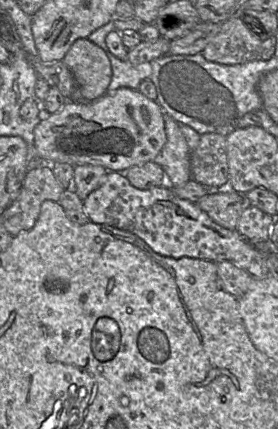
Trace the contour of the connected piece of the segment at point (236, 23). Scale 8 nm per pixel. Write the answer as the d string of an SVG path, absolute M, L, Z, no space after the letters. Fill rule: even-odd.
M242 18L222 22L219 33L203 49L203 57L223 65L238 65L260 60L262 42Z

